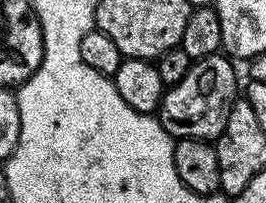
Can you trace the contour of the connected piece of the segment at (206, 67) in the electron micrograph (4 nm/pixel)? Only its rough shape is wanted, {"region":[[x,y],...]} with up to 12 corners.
{"region":[[195,60],[156,116],[175,139],[217,141],[240,93],[235,62]]}

